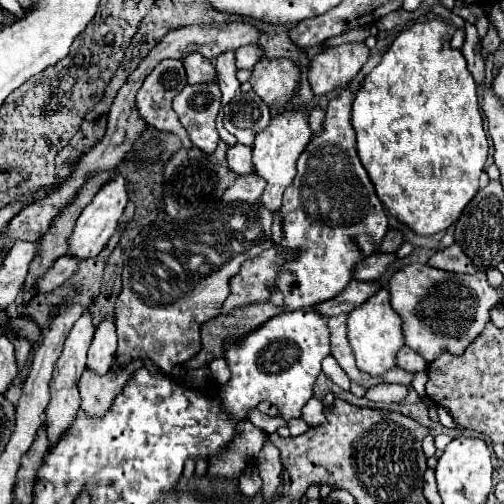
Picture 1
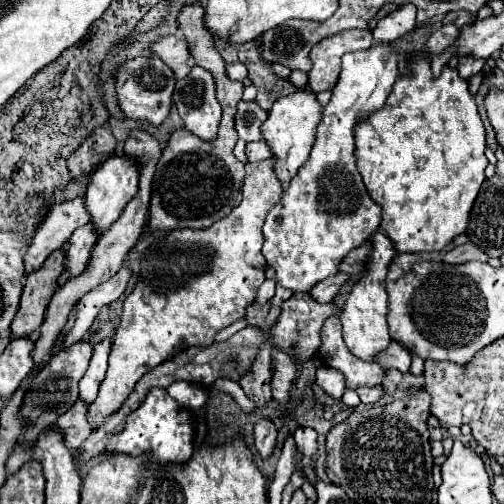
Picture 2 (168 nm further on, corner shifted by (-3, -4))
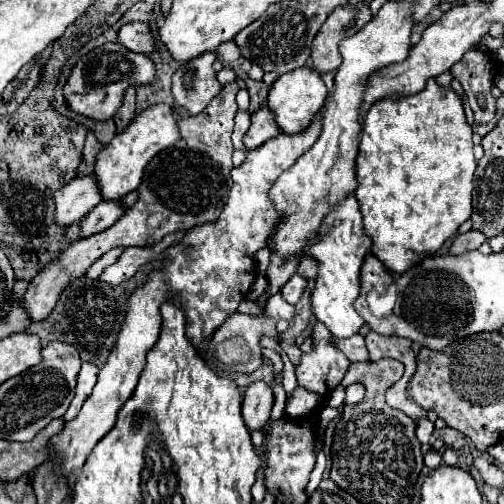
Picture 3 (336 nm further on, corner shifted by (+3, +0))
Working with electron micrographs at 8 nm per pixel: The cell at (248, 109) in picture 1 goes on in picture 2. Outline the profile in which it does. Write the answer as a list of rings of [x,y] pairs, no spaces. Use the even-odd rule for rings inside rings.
[[[241,100],[235,114],[235,130],[239,138],[247,142],[261,140],[259,126],[267,120],[267,110],[263,110],[257,102],[245,102]]]

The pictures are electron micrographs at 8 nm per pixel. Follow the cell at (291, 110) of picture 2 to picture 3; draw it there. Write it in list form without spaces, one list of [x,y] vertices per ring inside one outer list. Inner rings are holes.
[[[301,66],[287,74],[281,74],[275,80],[275,84],[269,90],[267,104],[275,112],[281,132],[297,134],[297,132],[305,130],[305,126],[309,126],[309,122],[313,120],[313,114],[323,108],[325,98],[327,98],[327,88],[321,80],[321,74],[317,70],[311,70],[309,66]]]

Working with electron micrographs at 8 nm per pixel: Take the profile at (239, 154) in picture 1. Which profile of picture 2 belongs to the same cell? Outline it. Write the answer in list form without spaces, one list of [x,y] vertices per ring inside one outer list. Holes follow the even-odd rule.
[[[259,140],[259,142],[247,142],[245,154],[247,154],[249,162],[263,162],[263,160],[271,158],[271,150],[267,150],[263,140]]]

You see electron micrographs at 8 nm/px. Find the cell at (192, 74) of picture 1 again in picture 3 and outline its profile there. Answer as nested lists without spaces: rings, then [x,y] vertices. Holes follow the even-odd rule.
[[[145,22],[123,24],[121,30],[117,32],[117,40],[131,52],[151,54],[151,36],[149,36],[149,26]]]

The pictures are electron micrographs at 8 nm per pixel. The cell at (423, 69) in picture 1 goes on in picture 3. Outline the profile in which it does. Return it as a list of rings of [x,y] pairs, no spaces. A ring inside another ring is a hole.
[[[431,78],[427,86],[401,100],[381,100],[371,106],[365,116],[359,154],[355,158],[357,176],[357,202],[363,214],[363,232],[371,238],[371,252],[389,270],[403,274],[423,258],[435,254],[457,228],[471,218],[471,192],[473,192],[473,128],[465,120],[463,104],[451,88],[441,88]]]

